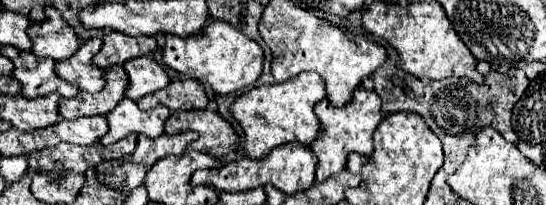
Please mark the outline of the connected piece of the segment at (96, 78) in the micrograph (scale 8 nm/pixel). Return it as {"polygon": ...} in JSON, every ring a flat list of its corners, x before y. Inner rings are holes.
{"polygon":[[98,37,86,40,72,58,56,62,56,74,62,80,76,84,86,92,102,90,102,86,106,84,106,78,102,78,104,70,94,66,92,62,93,56,100,50,102,43,102,39]]}

